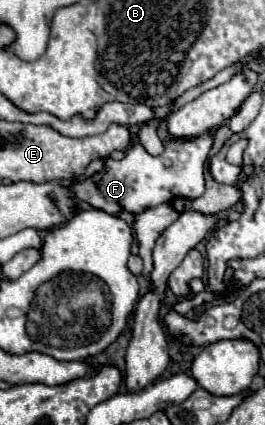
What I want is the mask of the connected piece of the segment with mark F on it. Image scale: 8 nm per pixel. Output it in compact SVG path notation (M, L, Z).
M204 133L194 139L170 139L164 143L164 153L152 157L146 149L134 141L122 161L104 159L104 169L82 181L72 185L76 199L90 203L96 209L106 213L140 213L144 209L158 207L162 203L170 203L174 197L194 199L204 193L204 163L212 145L212 135Z

